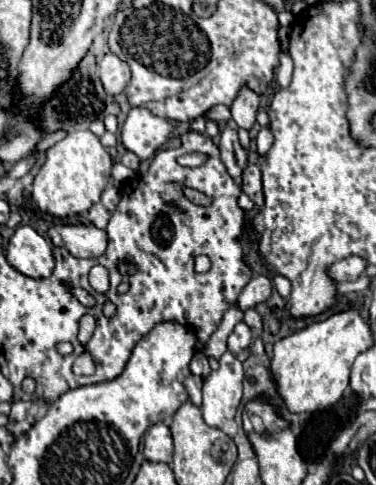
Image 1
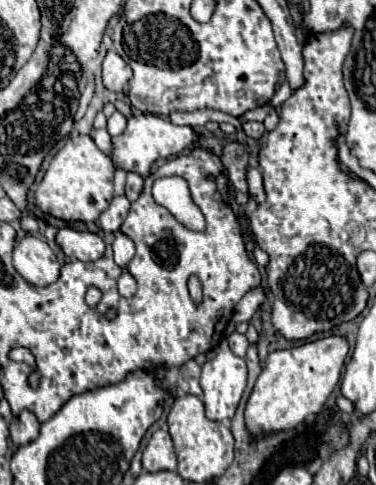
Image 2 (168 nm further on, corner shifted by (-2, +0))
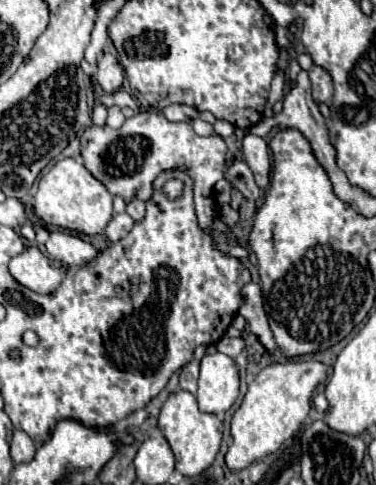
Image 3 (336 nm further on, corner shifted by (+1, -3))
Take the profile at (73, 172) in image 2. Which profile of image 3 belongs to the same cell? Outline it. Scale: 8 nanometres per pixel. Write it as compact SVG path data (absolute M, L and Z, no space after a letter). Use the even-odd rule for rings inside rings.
M65 157L57 161L39 181L39 189L35 193L35 213L47 223L55 227L65 227L71 231L79 231L85 235L103 233L103 227L111 221L113 215L113 195L107 187L95 179L87 167L73 159Z

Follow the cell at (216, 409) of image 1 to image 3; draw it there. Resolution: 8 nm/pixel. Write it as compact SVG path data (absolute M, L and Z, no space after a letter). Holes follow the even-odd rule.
M213 353L201 359L197 401L203 413L223 415L239 397L239 367L223 355Z

